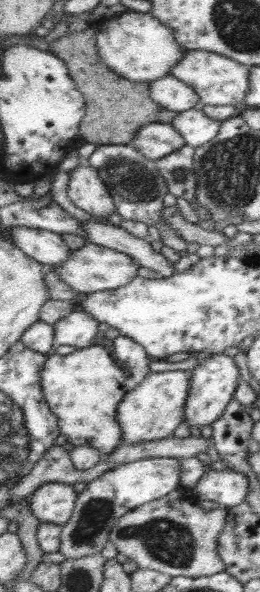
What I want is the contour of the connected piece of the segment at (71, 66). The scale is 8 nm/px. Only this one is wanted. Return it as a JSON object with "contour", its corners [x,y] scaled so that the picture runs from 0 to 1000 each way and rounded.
{"contour":[[[365,46],[246,61],[188,73],[185,88],[219,93],[262,115],[277,137],[327,167],[331,194],[308,206],[304,228],[373,245],[504,242],[531,216],[600,206],[623,181],[577,167],[569,140],[512,139],[442,125],[377,93]]]}

